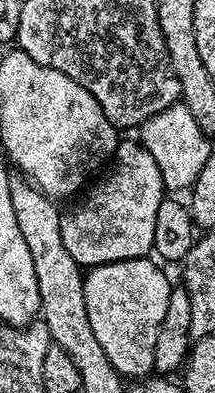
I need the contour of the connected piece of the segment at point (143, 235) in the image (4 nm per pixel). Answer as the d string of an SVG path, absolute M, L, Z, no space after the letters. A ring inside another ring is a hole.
M122 140L118 144L117 152L113 154L111 164L108 166L109 174L89 194L88 192L84 194L86 197L82 205L75 206L70 213L66 212L61 218L63 247L67 247L71 259L75 259L82 267L92 267L136 257L148 258L153 253L155 211L159 211L159 203L166 200L167 190L159 175L159 167L155 159L151 159L144 145L136 140L133 141Z

